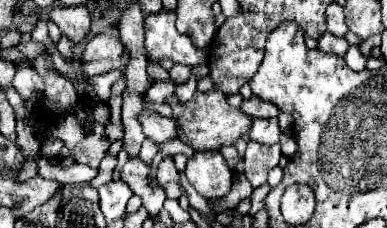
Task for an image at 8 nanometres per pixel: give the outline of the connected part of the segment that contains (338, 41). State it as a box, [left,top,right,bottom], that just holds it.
[318,32,348,56]

